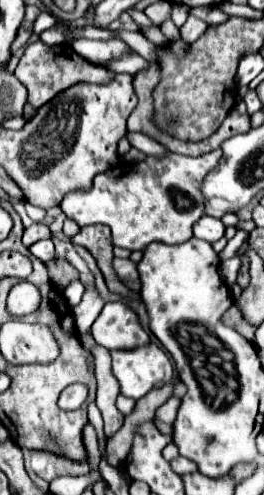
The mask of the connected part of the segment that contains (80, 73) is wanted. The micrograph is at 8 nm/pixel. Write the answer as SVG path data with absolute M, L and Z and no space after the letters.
M35 41L31 45L27 45L19 65L17 65L17 77L21 79L21 83L27 87L29 97L27 103L33 105L35 109L39 109L41 105L45 105L49 99L53 99L57 93L65 91L67 87L71 87L73 83L107 83L109 79L113 79L113 73L105 67L99 67L91 61L85 61L81 55L77 55L69 45L45 45L43 41Z

